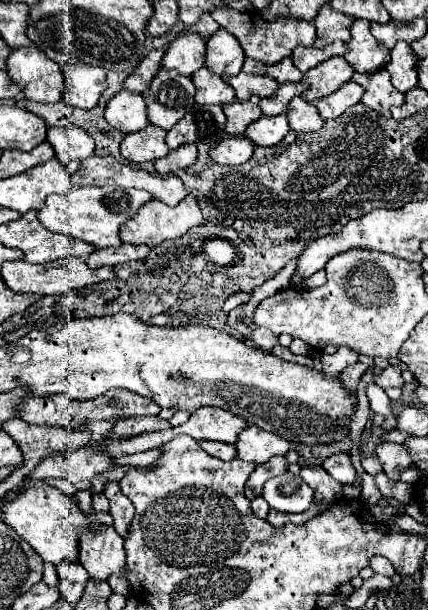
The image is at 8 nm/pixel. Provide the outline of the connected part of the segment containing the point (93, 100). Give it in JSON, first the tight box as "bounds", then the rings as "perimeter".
{"bounds":[63,66,107,108],"perimeter":[[[75,66],[65,68],[65,90],[63,98],[75,108],[97,106],[101,94],[107,90],[107,72],[99,66]]]}

